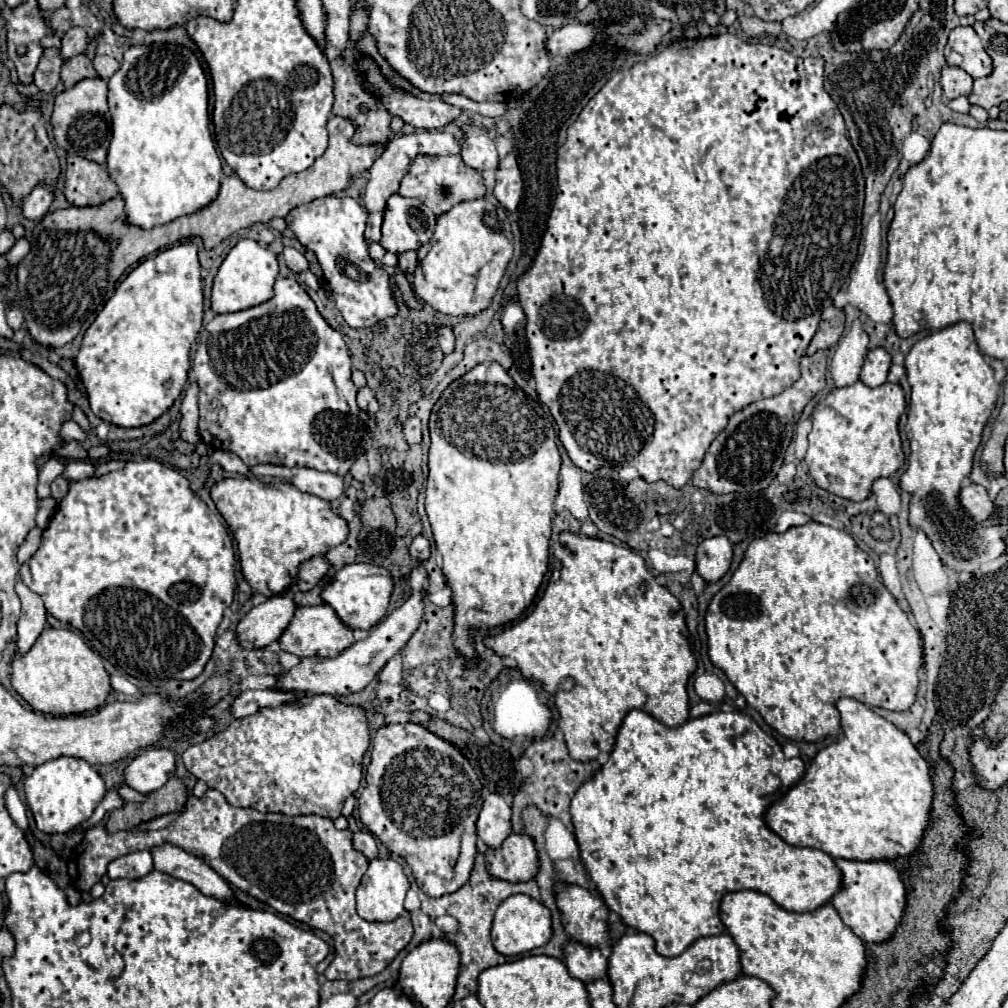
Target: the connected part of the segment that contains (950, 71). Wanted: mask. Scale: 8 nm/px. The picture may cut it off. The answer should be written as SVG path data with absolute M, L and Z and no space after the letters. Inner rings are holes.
M944 66L942 76L940 76L940 84L942 84L944 96L948 100L952 100L952 98L970 94L970 90L972 90L972 76L966 74L962 68Z

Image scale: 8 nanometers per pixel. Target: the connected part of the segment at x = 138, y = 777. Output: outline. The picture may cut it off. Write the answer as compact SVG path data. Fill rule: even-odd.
M150 748L138 754L124 772L124 782L148 794L162 788L176 772L176 754L170 748Z

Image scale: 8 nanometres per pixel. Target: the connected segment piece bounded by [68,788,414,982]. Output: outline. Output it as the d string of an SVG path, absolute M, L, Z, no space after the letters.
M214 788L198 798L196 806L194 796L190 794L181 813L152 820L152 830L134 828L128 832L108 834L102 826L88 828L84 832L84 840L74 848L68 862L70 884L78 892L90 892L90 888L106 874L110 860L162 844L184 848L186 852L206 860L206 864L230 884L272 906L282 916L290 916L296 922L330 934L336 958L324 972L328 980L352 982L382 972L398 952L406 948L414 934L408 912L392 922L366 922L356 914L354 894L368 868L368 860L362 852L354 850L350 830L336 830L332 818L316 814L292 818L280 812L260 814L254 808L234 808Z

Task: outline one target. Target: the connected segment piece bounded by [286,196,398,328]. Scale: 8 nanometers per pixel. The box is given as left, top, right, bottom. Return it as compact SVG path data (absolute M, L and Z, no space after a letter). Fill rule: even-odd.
M324 196L290 210L286 216L288 226L294 230L300 244L316 254L324 280L330 286L330 296L334 298L346 324L352 328L370 328L376 322L398 314L390 276L368 254L368 242L364 236L366 220L366 210L348 196Z

